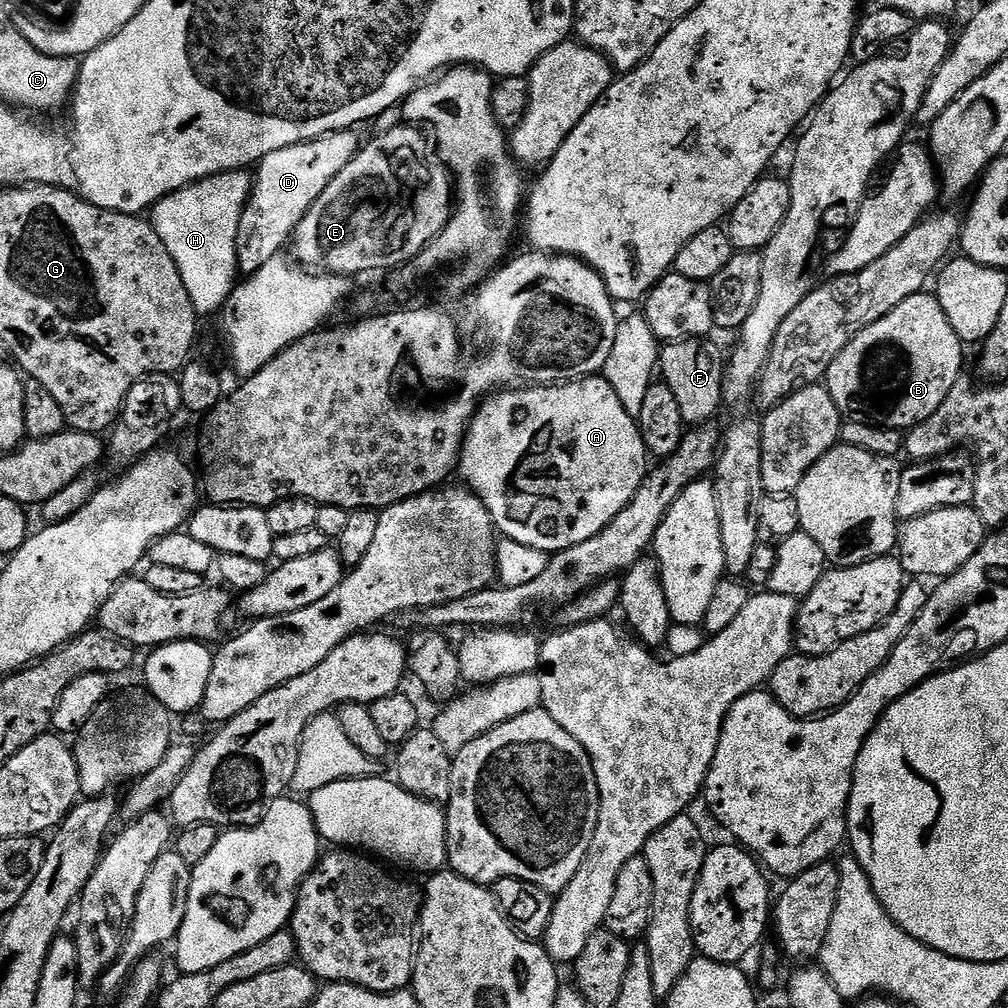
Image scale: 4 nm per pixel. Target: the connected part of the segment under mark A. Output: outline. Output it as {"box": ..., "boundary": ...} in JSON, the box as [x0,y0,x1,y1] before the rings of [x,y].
{"box":[458,375,639,554],"boundary":[[[603,375],[586,376],[583,380],[569,380],[547,386],[520,386],[515,390],[504,390],[499,394],[489,395],[477,408],[460,445],[458,476],[460,472],[461,478],[464,479],[461,481],[479,496],[492,516],[492,523],[495,524],[496,531],[501,537],[522,542],[522,546],[534,546],[534,550],[542,550],[549,554],[561,552],[570,546],[578,546],[578,542],[594,538],[594,534],[598,534],[607,524],[611,524],[616,517],[616,513],[622,507],[620,484],[628,484],[632,480],[632,440],[634,444],[639,438],[639,423],[623,409],[618,395]]]}

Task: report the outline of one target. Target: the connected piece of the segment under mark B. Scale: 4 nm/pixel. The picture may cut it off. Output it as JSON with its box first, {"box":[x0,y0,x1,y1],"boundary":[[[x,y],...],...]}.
{"box":[826,290,966,430],"boundary":[[[925,290],[863,328],[834,358],[826,387],[845,421],[907,430],[930,418],[946,402],[950,390],[962,378],[964,351],[966,345],[954,334],[946,310],[931,291]]]}

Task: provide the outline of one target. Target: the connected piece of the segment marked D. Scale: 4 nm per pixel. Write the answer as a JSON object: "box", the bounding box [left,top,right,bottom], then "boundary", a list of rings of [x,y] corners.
{"box":[236,131,362,278],"boundary":[[[359,131],[329,132],[318,140],[304,140],[282,150],[266,154],[254,172],[252,194],[242,210],[236,239],[236,267],[248,278],[255,277],[266,262],[281,255],[289,247],[296,227],[302,222],[310,206],[330,186],[330,182],[343,170],[362,147]]]}

